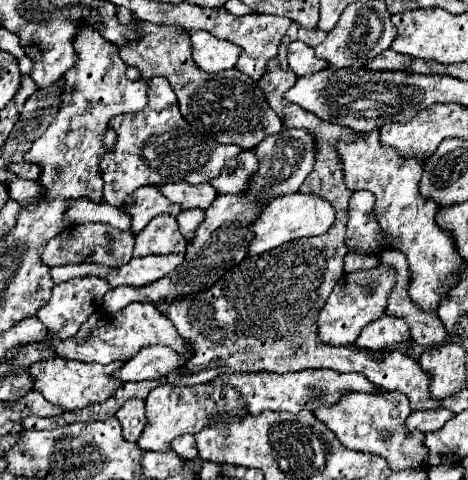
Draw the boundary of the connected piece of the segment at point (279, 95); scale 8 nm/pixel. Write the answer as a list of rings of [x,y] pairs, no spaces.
[[[293,22],[291,26],[289,26],[289,30],[285,32],[285,36],[283,36],[283,40],[281,40],[281,44],[279,44],[279,54],[277,54],[277,58],[275,60],[271,60],[271,68],[267,68],[267,72],[265,72],[265,76],[261,76],[261,80],[257,82],[259,84],[259,88],[265,92],[265,98],[267,98],[267,102],[269,102],[269,106],[275,110],[275,114],[283,120],[283,124],[285,126],[299,126],[299,128],[307,128],[307,130],[311,130],[311,132],[315,132],[315,147],[317,148],[317,160],[315,160],[315,168],[313,168],[313,172],[311,172],[311,176],[307,176],[307,180],[301,184],[301,192],[315,192],[315,196],[321,196],[321,198],[325,198],[327,202],[331,202],[333,204],[333,208],[335,208],[335,212],[337,212],[337,218],[335,218],[335,224],[327,230],[327,234],[321,234],[321,236],[317,236],[317,238],[299,238],[299,240],[295,240],[295,242],[287,242],[287,244],[281,244],[279,248],[273,248],[273,250],[269,250],[269,252],[265,252],[265,254],[259,254],[259,256],[247,256],[241,264],[237,264],[233,270],[229,270],[229,272],[225,272],[223,276],[221,276],[221,280],[217,280],[211,288],[207,288],[207,290],[203,290],[203,292],[197,292],[197,294],[189,294],[189,296],[179,296],[177,300],[173,300],[173,302],[157,302],[155,304],[155,308],[159,310],[159,312],[163,312],[171,322],[173,322],[173,326],[177,328],[177,332],[193,346],[193,360],[189,360],[185,366],[187,366],[187,372],[185,374],[179,374],[179,372],[171,372],[171,374],[167,374],[167,376],[163,376],[161,380],[145,380],[145,382],[127,382],[127,384],[123,384],[111,398],[107,398],[105,402],[101,402],[101,404],[95,404],[95,406],[89,406],[89,408],[81,408],[81,410],[75,410],[75,412],[63,412],[63,414],[59,414],[59,416],[53,416],[53,418],[35,418],[35,416],[29,416],[27,420],[25,420],[25,428],[29,428],[29,430],[53,430],[53,428],[59,428],[59,426],[65,426],[65,424],[71,424],[71,422],[93,422],[93,420],[105,420],[105,418],[109,418],[109,416],[115,416],[115,412],[123,406],[123,402],[127,402],[129,398],[147,398],[147,394],[153,390],[153,388],[157,388],[159,384],[171,384],[171,382],[175,382],[175,380],[179,380],[179,378],[183,378],[183,376],[189,376],[189,374],[193,374],[193,372],[203,372],[203,370],[213,370],[213,378],[215,376],[219,376],[219,374],[223,374],[223,372],[249,372],[249,370],[269,370],[269,372],[289,372],[289,370],[307,370],[307,368],[331,368],[331,370],[339,370],[339,372],[357,372],[357,374],[363,374],[365,378],[369,378],[373,384],[377,384],[377,386],[381,386],[381,388],[385,388],[385,390],[397,390],[397,392],[401,392],[401,394],[405,394],[407,398],[409,398],[409,404],[411,404],[411,410],[415,412],[415,410],[431,410],[431,408],[439,408],[441,406],[441,402],[437,402],[437,400],[431,400],[431,396],[427,396],[427,384],[429,384],[429,376],[419,368],[419,364],[411,358],[411,356],[407,356],[407,354],[401,354],[401,352],[389,352],[387,356],[385,354],[379,354],[379,352],[369,352],[369,350],[359,350],[359,348],[351,348],[351,346],[327,346],[327,344],[315,344],[315,320],[317,320],[317,314],[319,314],[319,308],[323,308],[323,304],[325,304],[325,300],[327,300],[327,296],[331,294],[331,290],[333,290],[333,286],[339,282],[339,278],[345,274],[343,272],[343,258],[347,256],[347,246],[345,246],[345,230],[347,230],[347,218],[349,218],[349,200],[351,200],[351,196],[353,196],[353,192],[347,188],[347,184],[345,184],[345,176],[343,176],[343,164],[341,164],[341,158],[339,158],[339,154],[337,154],[335,148],[327,148],[327,147],[335,147],[338,142],[353,142],[357,136],[361,136],[359,132],[353,132],[351,128],[347,126],[339,126],[336,124],[332,124],[330,122],[325,122],[325,120],[321,120],[321,118],[317,118],[313,112],[307,112],[307,110],[303,110],[303,108],[299,108],[299,106],[295,106],[295,104],[291,104],[291,102],[287,102],[285,98],[283,98],[283,92],[285,92],[285,88],[291,88],[293,84],[295,84],[295,80],[297,80],[297,76],[291,72],[291,68],[289,68],[289,64],[287,64],[287,46],[293,42],[293,40],[299,40],[301,36],[315,36],[315,46],[319,44],[319,42],[323,42],[325,40],[325,32],[323,30],[319,30],[319,28],[313,28],[313,30],[305,30],[301,24],[297,24],[297,22]]]

